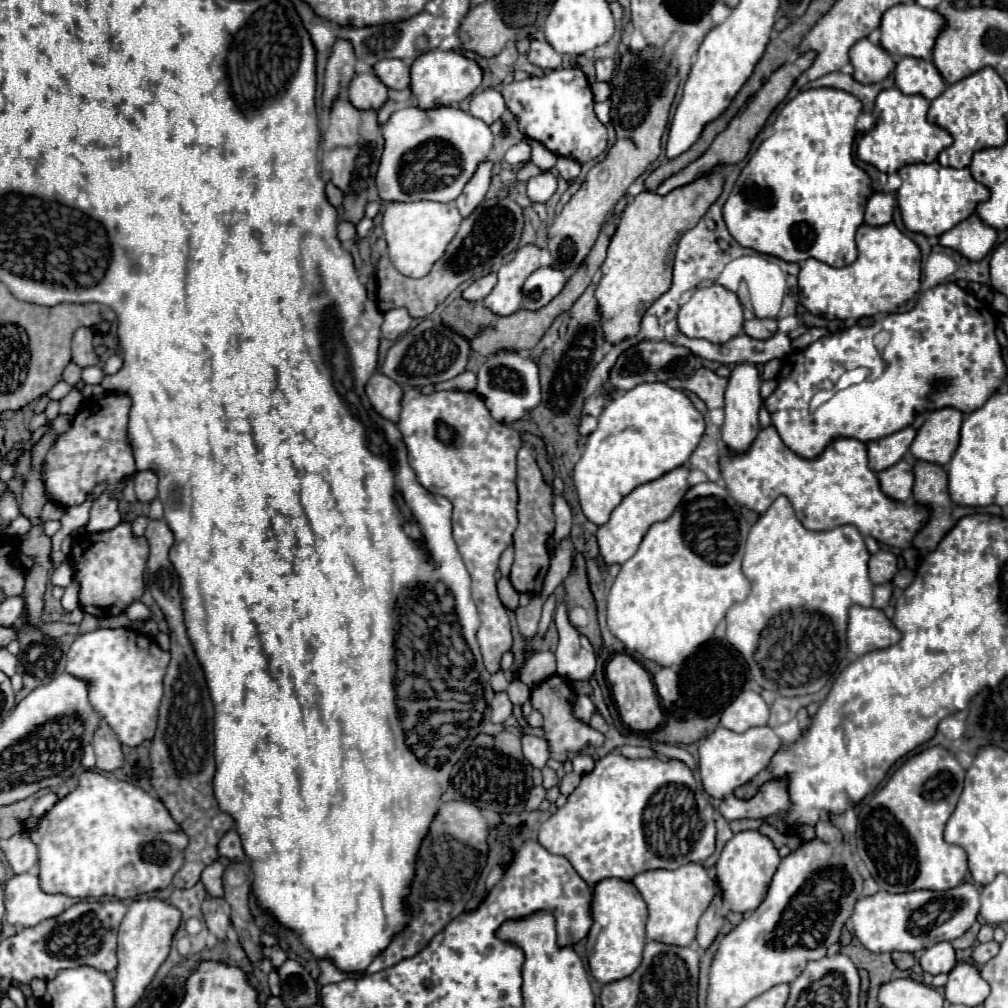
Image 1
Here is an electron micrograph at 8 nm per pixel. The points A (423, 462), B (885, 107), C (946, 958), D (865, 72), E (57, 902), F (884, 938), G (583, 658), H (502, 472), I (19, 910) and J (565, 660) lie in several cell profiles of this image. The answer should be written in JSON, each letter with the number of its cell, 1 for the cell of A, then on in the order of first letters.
{"A":1,"B":2,"C":3,"D":4,"E":5,"F":6,"G":7,"H":1,"I":5,"J":7}

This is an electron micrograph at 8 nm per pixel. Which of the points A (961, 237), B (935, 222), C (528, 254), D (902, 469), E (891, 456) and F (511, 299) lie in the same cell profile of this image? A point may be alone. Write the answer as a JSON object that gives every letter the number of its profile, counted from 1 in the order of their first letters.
{"A":1,"B":2,"C":3,"D":4,"E":5,"F":3}

